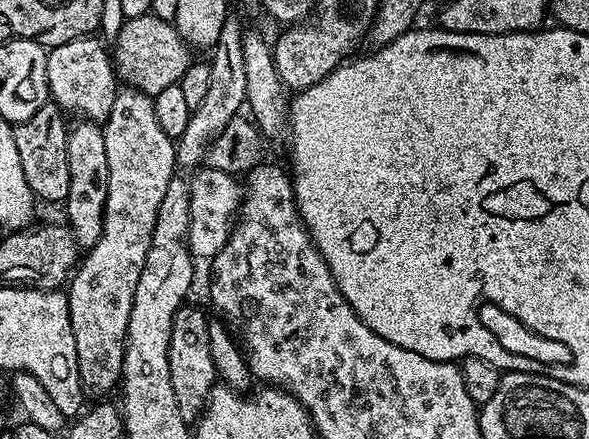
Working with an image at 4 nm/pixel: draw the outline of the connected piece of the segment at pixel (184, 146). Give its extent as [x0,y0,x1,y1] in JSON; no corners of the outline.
[176,16,247,171]

